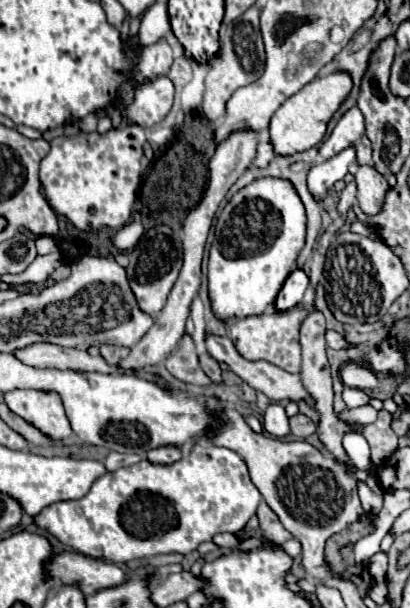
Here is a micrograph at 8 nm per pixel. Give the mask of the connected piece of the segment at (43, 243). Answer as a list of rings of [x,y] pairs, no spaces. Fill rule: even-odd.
[[[38,237],[36,239],[36,249],[40,255],[50,255],[54,251],[58,251],[58,245],[54,241],[54,237]]]

